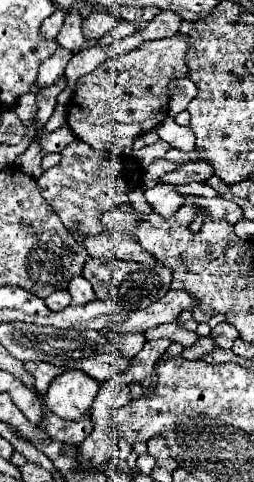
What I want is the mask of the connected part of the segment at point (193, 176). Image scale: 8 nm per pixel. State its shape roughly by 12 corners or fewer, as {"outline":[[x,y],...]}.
{"outline":[[204,161],[184,163],[182,169],[166,173],[164,183],[184,185],[206,181],[212,167]]}

